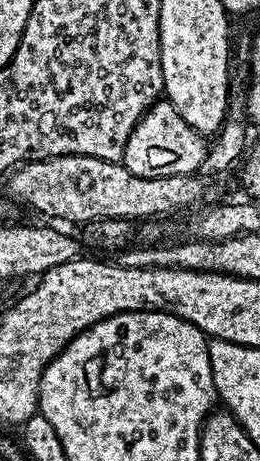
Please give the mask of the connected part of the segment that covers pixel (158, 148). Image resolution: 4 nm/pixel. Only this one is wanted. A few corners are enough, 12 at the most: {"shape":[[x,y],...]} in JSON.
{"shape":[[166,100],[136,126],[133,176],[194,175],[209,149]]}

